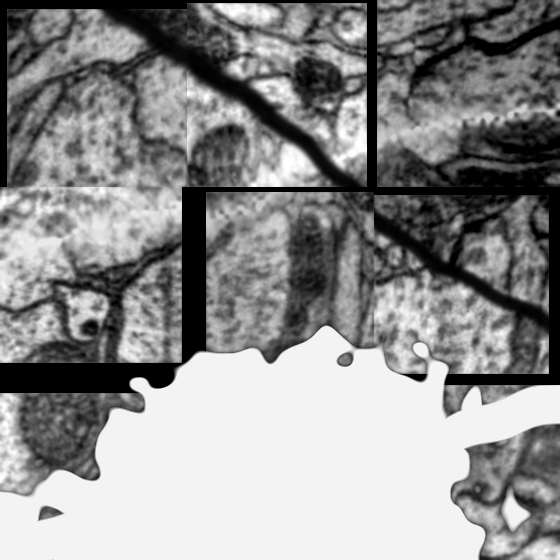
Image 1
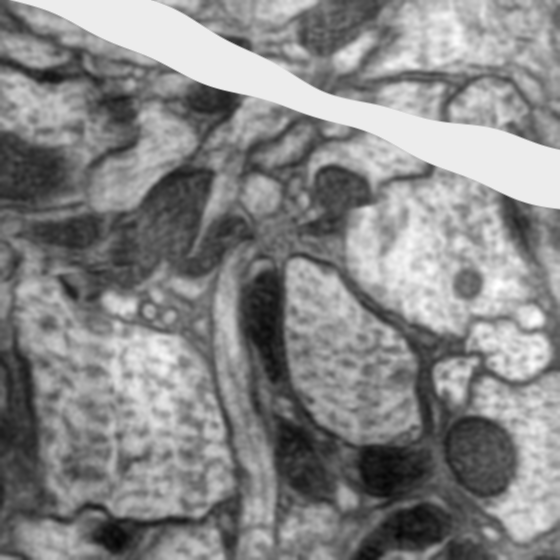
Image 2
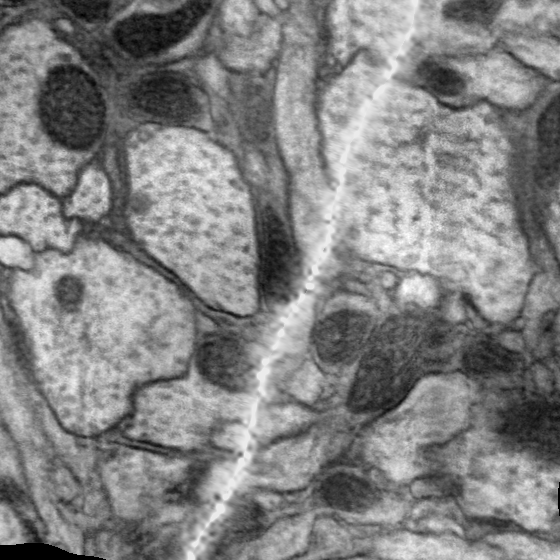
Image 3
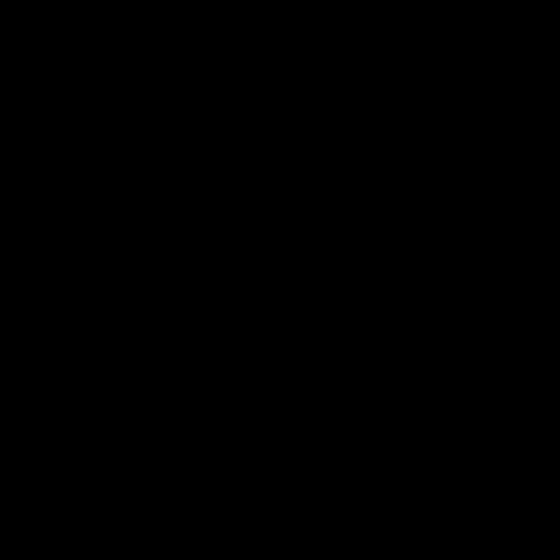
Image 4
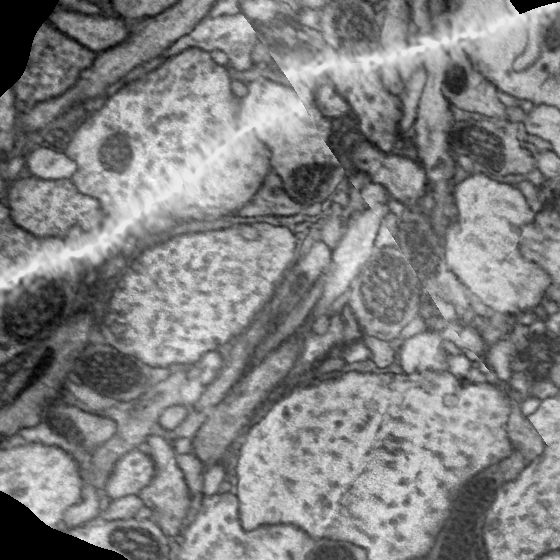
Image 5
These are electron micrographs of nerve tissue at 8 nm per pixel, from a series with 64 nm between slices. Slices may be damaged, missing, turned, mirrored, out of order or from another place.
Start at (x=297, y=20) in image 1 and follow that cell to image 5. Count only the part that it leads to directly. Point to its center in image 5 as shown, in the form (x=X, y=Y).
(x=465, y=89)

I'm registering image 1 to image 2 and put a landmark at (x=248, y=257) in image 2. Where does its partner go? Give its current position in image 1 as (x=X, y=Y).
(x=326, y=201)

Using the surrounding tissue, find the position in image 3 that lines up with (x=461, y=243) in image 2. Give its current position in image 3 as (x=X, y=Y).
(x=74, y=326)

